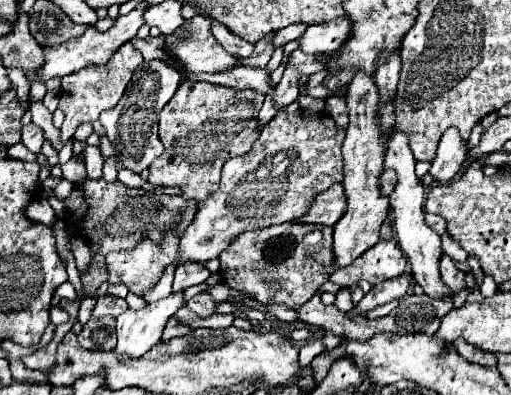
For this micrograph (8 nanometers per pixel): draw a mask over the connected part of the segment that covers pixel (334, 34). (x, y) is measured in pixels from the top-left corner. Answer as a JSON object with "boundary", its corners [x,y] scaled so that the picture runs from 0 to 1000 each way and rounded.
{"boundary":[[[673,41],[673,46],[654,46],[646,56],[634,56],[634,61],[603,66],[603,76],[583,106],[599,137],[622,137],[622,132],[642,137],[665,122],[685,91],[689,91],[689,61],[685,61],[685,46]]]}

